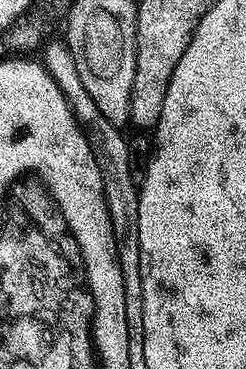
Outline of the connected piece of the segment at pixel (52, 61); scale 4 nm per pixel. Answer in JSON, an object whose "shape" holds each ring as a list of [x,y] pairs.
{"shape":[[[57,38],[45,48],[43,63],[50,78],[58,90],[65,96],[74,119],[81,125],[81,131],[90,146],[90,152],[101,175],[102,192],[105,195],[107,214],[113,227],[113,239],[117,241],[117,264],[121,267],[123,286],[125,287],[125,313],[127,314],[127,330],[130,341],[139,342],[143,338],[143,282],[141,281],[141,255],[139,254],[139,185],[131,178],[128,139],[118,125],[107,122],[103,114],[99,114],[99,106],[91,102],[91,94],[79,79],[79,69],[75,66],[75,58],[71,58],[71,50],[64,39]]]}

